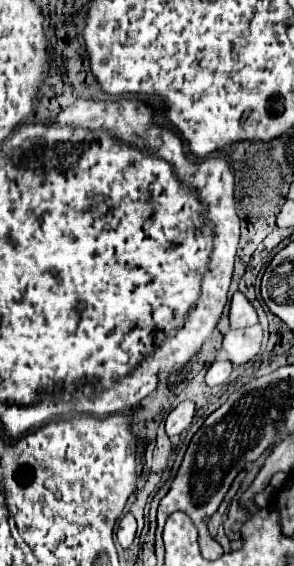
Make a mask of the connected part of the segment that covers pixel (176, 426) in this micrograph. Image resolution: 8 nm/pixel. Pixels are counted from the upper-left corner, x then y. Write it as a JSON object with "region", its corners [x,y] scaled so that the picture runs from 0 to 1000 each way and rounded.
{"region":[[[636,705],[636,708],[609,712],[609,716],[575,730],[575,737],[568,737],[568,744],[561,744],[561,761],[568,761],[568,769],[588,772],[588,769],[622,765],[622,761],[650,751],[656,733],[663,733],[663,712],[656,712],[656,708]]]}

